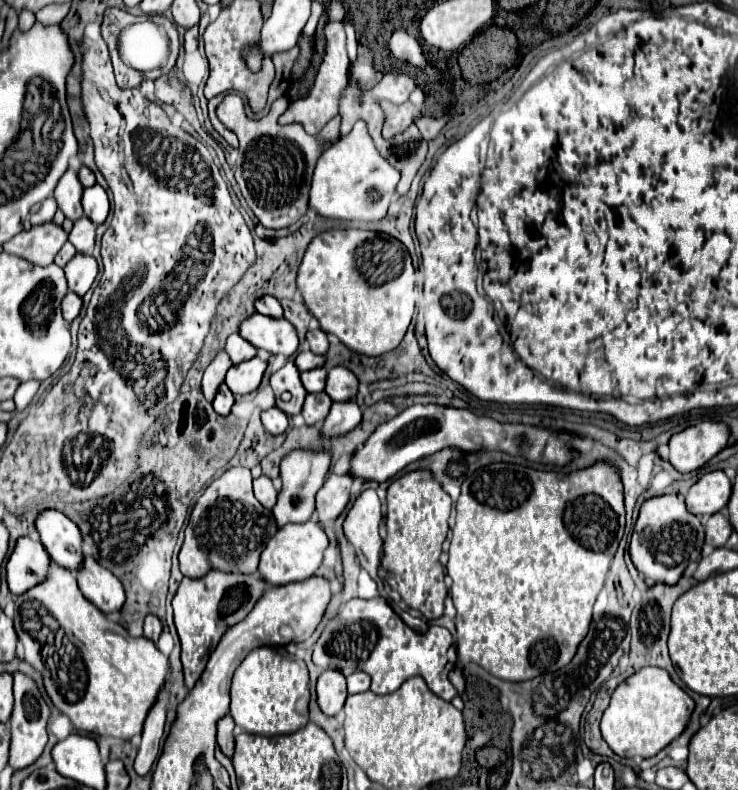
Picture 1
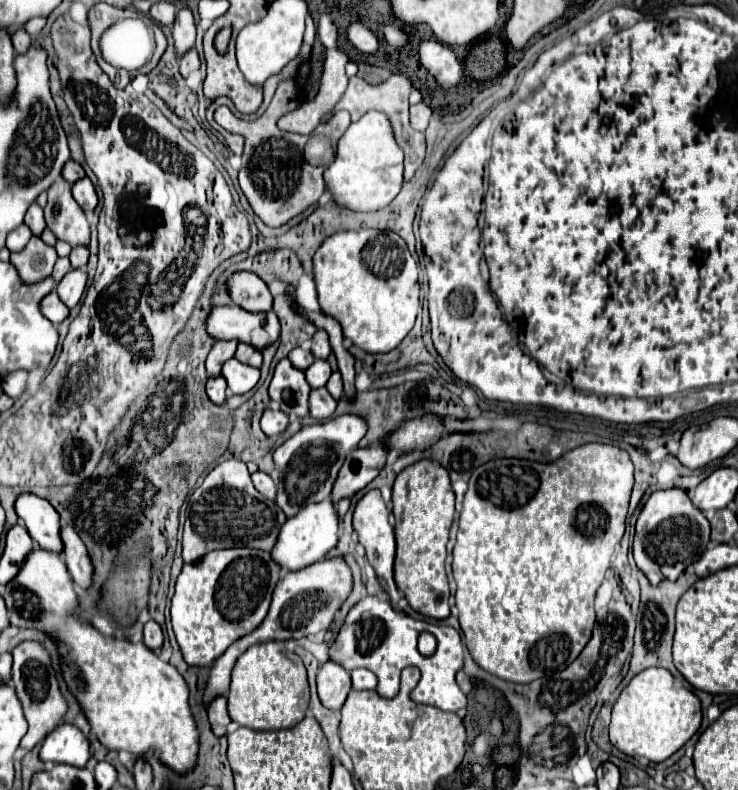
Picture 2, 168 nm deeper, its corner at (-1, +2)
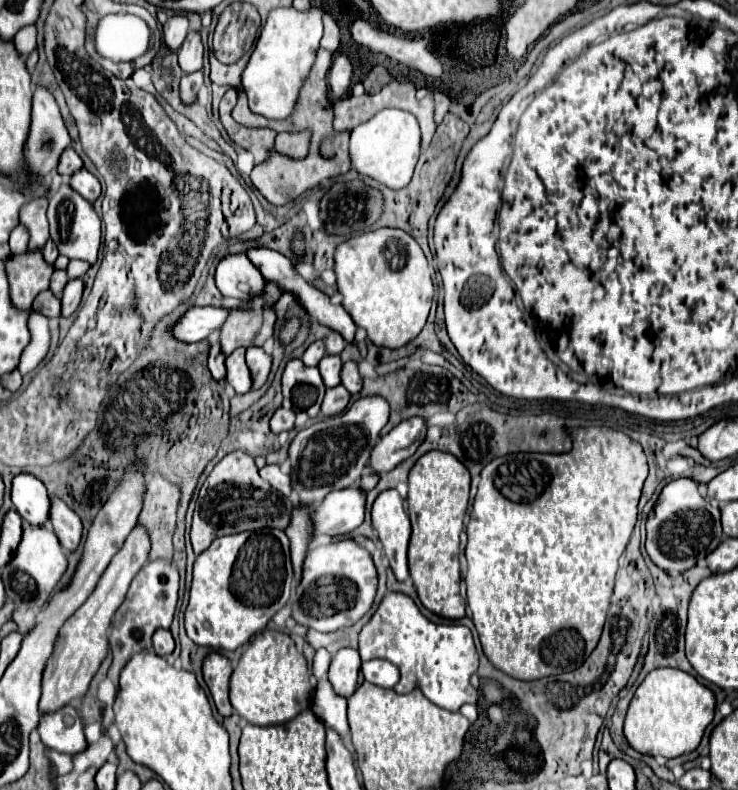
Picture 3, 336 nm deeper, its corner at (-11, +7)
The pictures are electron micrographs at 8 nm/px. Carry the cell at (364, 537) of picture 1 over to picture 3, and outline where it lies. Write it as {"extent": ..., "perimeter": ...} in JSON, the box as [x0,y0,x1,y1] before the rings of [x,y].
{"extent":[371,491,411,581],"perimeter":[[[383,491],[375,499],[371,509],[371,521],[373,529],[379,533],[379,541],[383,543],[391,569],[395,571],[397,579],[403,581],[405,577],[409,577],[407,551],[411,525],[398,491]]]}

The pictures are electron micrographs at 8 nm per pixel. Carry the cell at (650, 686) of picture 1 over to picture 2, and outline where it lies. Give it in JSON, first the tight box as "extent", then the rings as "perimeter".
{"extent":[609,668,701,762],"perimeter":[[[649,668],[637,674],[619,694],[609,724],[611,744],[627,756],[645,756],[651,762],[663,762],[677,752],[701,726],[701,702],[687,690],[677,688],[669,670]]]}

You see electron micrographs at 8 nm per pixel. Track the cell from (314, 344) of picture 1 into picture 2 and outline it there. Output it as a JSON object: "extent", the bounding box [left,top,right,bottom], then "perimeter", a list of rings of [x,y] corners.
{"extent":[311,328,331,360],"perimeter":[[[319,328],[315,332],[315,336],[311,338],[311,352],[315,358],[321,358],[325,360],[329,354],[331,354],[331,344],[329,344],[329,336],[323,328]]]}

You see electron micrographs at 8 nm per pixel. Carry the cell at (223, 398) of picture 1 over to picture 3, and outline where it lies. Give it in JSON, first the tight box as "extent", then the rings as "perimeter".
{"extent":[209,341,225,379],"perimeter":[[[211,341],[211,347],[209,347],[209,371],[215,379],[223,379],[223,361],[225,361],[225,355],[221,351],[221,345],[219,341]]]}

